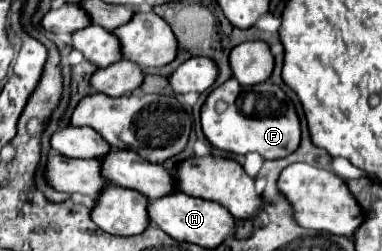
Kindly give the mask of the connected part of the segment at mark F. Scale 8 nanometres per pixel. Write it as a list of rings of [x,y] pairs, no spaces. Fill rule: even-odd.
[[[228,79],[206,97],[200,109],[200,121],[206,139],[216,149],[234,155],[246,155],[250,151],[256,151],[264,159],[280,159],[290,155],[300,143],[300,121],[294,103],[284,95],[278,85],[268,81],[252,87],[242,87],[236,79]],[[220,99],[228,103],[226,111],[222,113],[218,113],[214,107]]]

